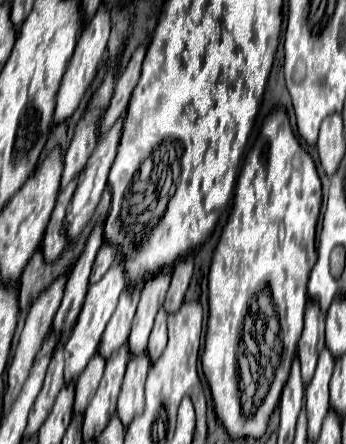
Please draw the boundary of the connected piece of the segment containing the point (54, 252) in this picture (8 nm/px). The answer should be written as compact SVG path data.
M76 178L70 182L68 188L60 190L60 196L56 200L56 206L54 206L54 212L50 216L50 222L48 222L48 228L44 232L44 238L42 238L42 254L44 254L44 260L46 262L52 262L60 256L62 248L66 246L66 236L62 232L64 228L64 210L72 198L72 192L76 188Z

